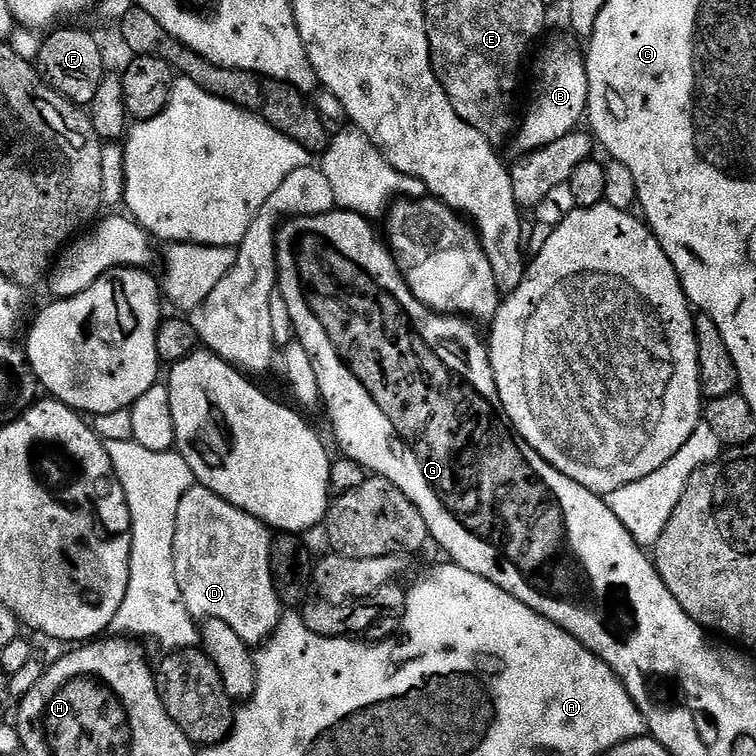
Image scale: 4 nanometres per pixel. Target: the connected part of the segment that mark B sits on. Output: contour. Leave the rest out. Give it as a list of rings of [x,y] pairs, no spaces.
[[[556,40],[540,56],[536,64],[536,93],[528,104],[528,109],[522,112],[514,137],[517,153],[527,154],[542,146],[550,146],[550,142],[558,142],[558,138],[566,138],[566,134],[577,131],[581,127],[588,111],[588,62],[583,51],[580,52],[572,44],[564,40]]]

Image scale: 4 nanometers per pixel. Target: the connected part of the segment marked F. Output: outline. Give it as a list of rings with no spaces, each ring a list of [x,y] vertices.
[[[59,28],[48,34],[53,36],[43,37],[40,52],[34,61],[36,69],[58,95],[74,105],[91,106],[94,94],[98,94],[98,86],[102,86],[106,75],[104,52],[90,33],[83,32],[80,28]]]

